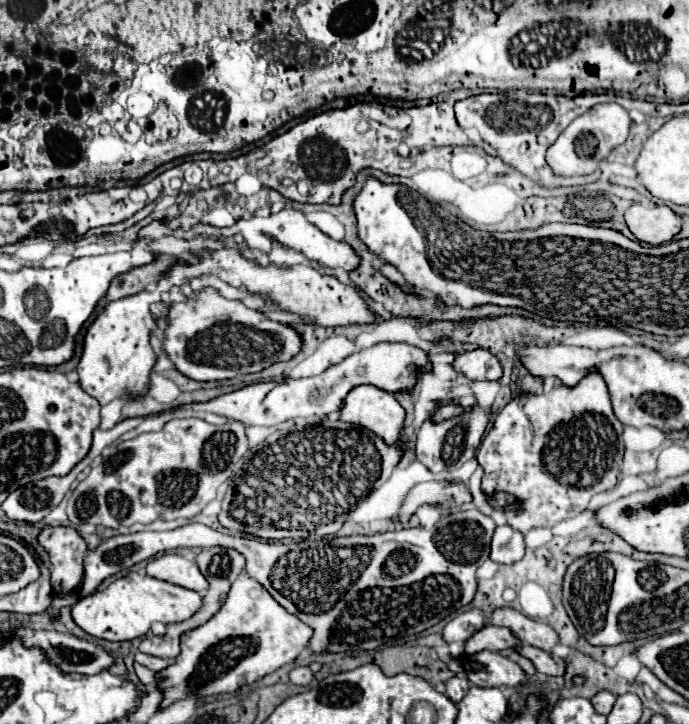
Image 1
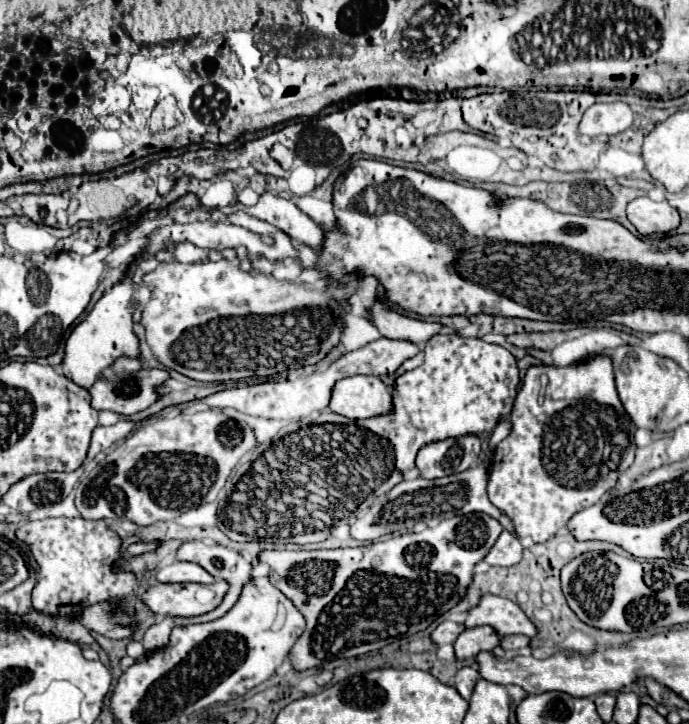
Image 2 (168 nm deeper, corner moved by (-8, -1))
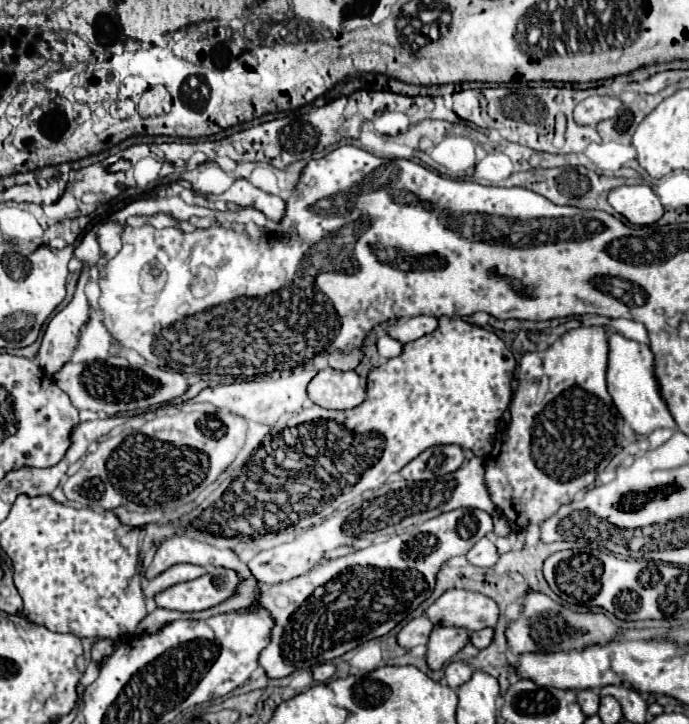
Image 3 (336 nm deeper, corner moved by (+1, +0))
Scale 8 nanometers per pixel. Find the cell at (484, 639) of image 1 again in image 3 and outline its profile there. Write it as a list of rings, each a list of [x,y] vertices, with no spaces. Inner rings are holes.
[[[437,626],[431,632],[429,638],[429,652],[427,652],[427,664],[431,670],[443,668],[445,662],[449,662],[465,644],[469,644],[471,632],[459,630],[459,628],[443,628]]]

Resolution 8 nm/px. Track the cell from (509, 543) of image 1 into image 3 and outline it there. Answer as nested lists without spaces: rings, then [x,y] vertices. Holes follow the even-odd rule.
[[[481,538],[469,552],[467,552],[467,560],[473,566],[495,566],[495,562],[499,560],[497,548],[489,538]]]

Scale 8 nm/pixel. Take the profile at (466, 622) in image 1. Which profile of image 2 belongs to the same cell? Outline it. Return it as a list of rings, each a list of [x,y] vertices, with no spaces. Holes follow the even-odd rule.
[[[442,621],[432,633],[430,633],[430,639],[432,643],[436,645],[446,645],[446,643],[454,643],[456,641],[456,635],[460,635],[464,627],[460,627],[458,623],[452,623],[452,621]]]

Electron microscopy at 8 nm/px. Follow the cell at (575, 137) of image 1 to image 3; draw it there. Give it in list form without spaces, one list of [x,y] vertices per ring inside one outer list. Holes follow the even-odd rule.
[[[591,96],[577,104],[575,122],[581,126],[597,126],[603,120],[609,120],[617,114],[621,102],[611,96]]]

